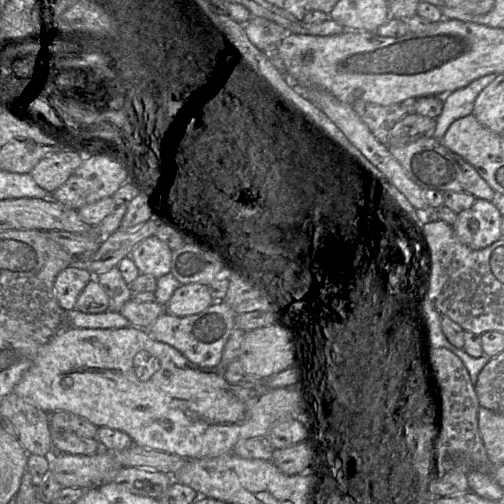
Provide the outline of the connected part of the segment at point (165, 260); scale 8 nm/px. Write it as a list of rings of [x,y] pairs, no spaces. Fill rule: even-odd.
[[[150,236],[137,243],[129,257],[141,274],[160,278],[171,272],[172,250],[156,236]]]

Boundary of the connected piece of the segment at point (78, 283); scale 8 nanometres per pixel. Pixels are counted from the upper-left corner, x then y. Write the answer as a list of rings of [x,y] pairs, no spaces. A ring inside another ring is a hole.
[[[69,266],[55,278],[54,292],[59,305],[65,310],[75,309],[76,301],[82,290],[94,278],[94,275],[80,267]]]

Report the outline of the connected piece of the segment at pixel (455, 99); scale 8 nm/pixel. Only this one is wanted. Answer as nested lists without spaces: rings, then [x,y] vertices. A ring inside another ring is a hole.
[[[497,75],[483,76],[464,88],[446,94],[443,97],[443,110],[436,118],[436,129],[433,137],[440,140],[453,122],[472,114],[477,96]]]

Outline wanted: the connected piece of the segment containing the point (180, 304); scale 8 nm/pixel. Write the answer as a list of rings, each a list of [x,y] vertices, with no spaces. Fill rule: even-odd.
[[[200,283],[181,284],[166,303],[166,313],[184,317],[198,314],[212,304],[206,285]]]

